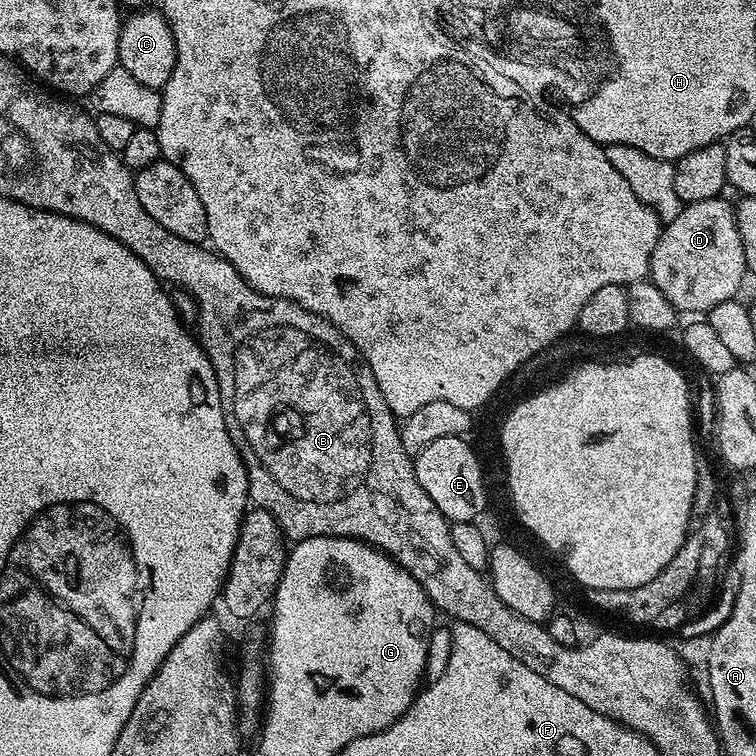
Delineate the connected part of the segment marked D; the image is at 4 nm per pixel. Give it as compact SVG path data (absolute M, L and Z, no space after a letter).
M720 196L683 205L680 213L663 225L648 262L648 271L652 284L680 314L706 314L718 306L718 302L733 299L748 272L746 254L742 254L742 234L738 234L736 225L735 207Z

